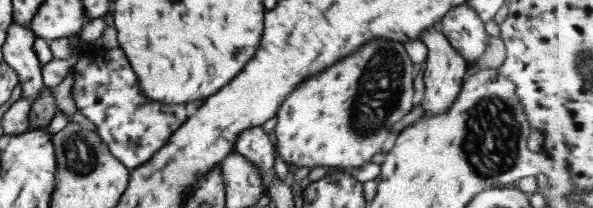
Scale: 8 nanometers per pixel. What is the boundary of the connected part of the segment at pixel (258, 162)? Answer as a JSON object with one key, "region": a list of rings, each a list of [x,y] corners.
{"region":[[[260,126],[249,127],[241,133],[242,135],[238,135],[236,139],[234,150],[244,159],[248,159],[262,177],[274,165],[275,154],[272,141]]]}

